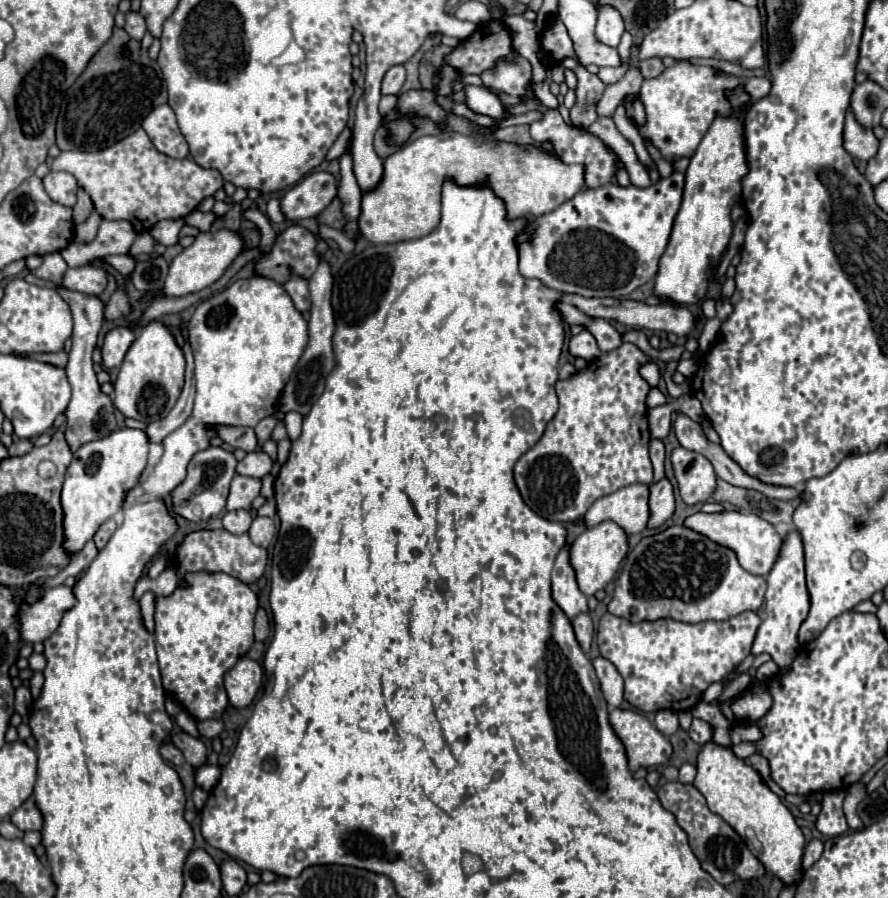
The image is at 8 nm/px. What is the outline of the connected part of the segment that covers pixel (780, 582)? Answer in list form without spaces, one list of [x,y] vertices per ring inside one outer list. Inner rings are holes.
[[[797,531],[789,533],[785,537],[785,543],[781,547],[779,559],[773,565],[773,569],[767,575],[767,593],[765,593],[765,619],[761,621],[751,653],[761,655],[769,653],[773,661],[781,667],[787,669],[791,661],[797,655],[799,641],[797,641],[797,631],[801,623],[805,621],[805,615],[809,615],[809,591],[805,585],[805,563],[803,563],[803,543]]]

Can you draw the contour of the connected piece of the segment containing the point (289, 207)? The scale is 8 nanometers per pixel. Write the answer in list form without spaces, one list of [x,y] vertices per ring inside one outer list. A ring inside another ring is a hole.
[[[311,173],[281,197],[281,211],[287,221],[315,217],[331,203],[335,195],[337,181],[331,173]]]

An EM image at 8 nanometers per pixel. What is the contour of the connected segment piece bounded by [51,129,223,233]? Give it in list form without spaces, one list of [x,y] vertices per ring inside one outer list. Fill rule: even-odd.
[[[143,129],[133,131],[125,139],[117,141],[113,147],[107,147],[97,153],[83,153],[83,151],[61,151],[59,157],[53,159],[51,171],[67,171],[71,173],[79,187],[83,187],[91,199],[95,209],[105,219],[127,219],[133,223],[137,233],[149,231],[157,221],[163,219],[179,219],[187,217],[195,207],[209,195],[215,195],[217,189],[223,187],[223,177],[215,169],[203,169],[193,159],[173,159],[163,153],[159,153],[153,143],[149,141],[147,133]]]

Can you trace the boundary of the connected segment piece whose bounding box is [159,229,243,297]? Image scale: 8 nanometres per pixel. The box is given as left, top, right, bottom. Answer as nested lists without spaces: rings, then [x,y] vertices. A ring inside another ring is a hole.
[[[219,229],[219,231],[213,231],[213,233],[199,233],[195,243],[191,247],[183,249],[169,263],[169,273],[167,273],[167,279],[165,279],[165,287],[159,291],[159,295],[183,297],[183,295],[197,293],[197,291],[205,289],[205,287],[209,287],[211,283],[215,283],[225,273],[225,269],[241,253],[241,247],[243,247],[243,241],[233,231]]]

